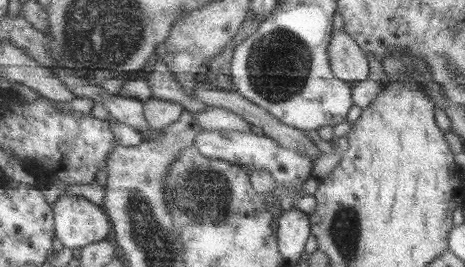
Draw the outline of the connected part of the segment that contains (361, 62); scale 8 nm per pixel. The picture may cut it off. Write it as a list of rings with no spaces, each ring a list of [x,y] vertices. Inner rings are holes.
[[[345,28],[335,32],[330,46],[331,64],[335,74],[350,83],[369,80],[371,62],[367,51]]]

